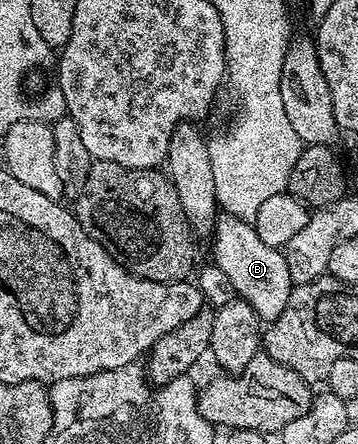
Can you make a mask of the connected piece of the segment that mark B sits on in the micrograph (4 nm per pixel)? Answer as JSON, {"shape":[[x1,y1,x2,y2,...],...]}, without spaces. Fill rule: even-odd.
{"shape":[[228,215,216,219,211,242,211,252,215,255,212,256,213,262,229,277,229,282,233,282,233,289,241,299,253,306,260,321,272,322,278,319,289,302,293,287,286,255,280,249,265,246,250,223]]}

